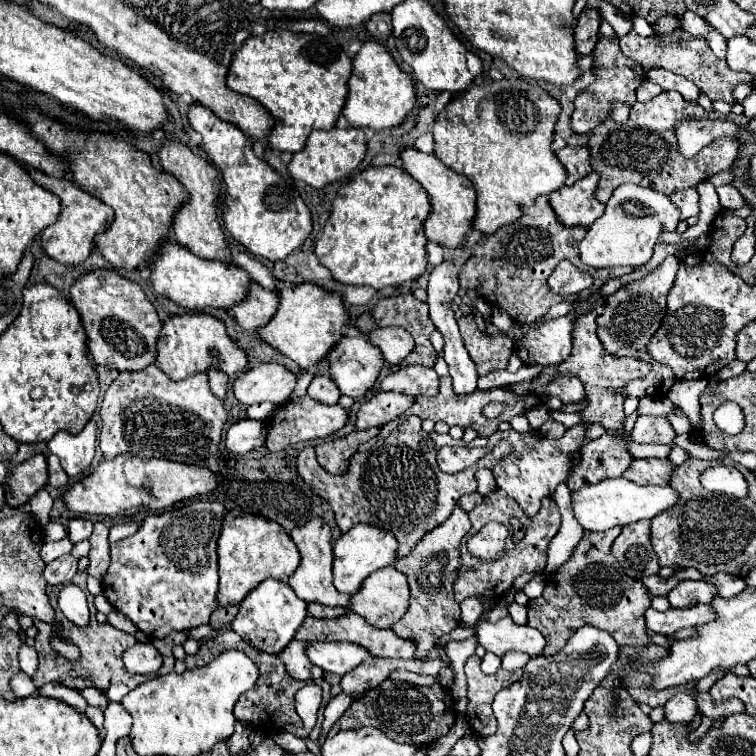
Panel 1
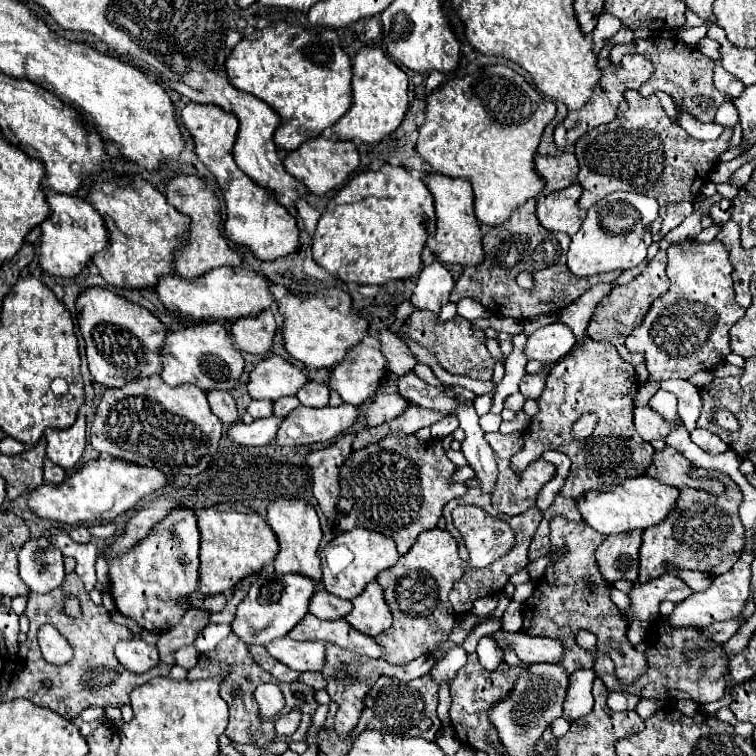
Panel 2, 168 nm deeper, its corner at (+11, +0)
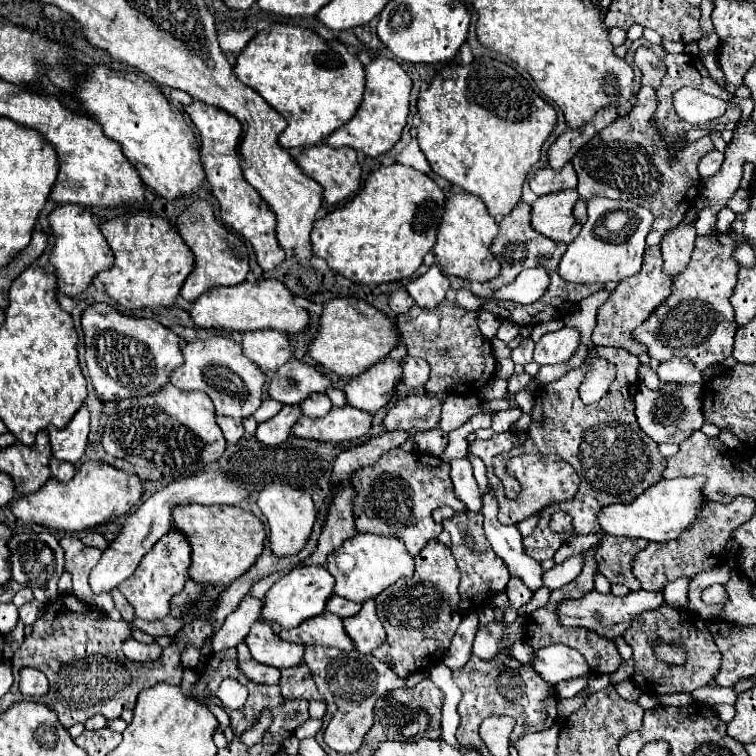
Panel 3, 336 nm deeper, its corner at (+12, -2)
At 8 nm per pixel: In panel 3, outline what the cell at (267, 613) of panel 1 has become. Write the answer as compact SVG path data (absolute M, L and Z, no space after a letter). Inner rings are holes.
M300 566L288 576L278 580L264 598L264 608L260 618L266 622L278 622L282 628L296 628L308 618L324 612L328 598L334 594L334 578L324 566Z

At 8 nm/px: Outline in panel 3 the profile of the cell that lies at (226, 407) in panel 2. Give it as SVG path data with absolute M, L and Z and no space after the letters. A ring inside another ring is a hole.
M218 416L218 426L224 432L224 438L230 444L236 444L242 436L244 436L244 426L240 418L226 418L226 416Z

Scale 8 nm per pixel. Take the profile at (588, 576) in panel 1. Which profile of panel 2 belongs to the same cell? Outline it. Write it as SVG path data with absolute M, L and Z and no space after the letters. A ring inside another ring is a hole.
M563 518L551 520L551 564L547 566L543 578L535 586L535 600L523 602L523 632L529 636L547 636L557 638L565 644L565 656L561 666L573 674L581 668L591 668L595 652L583 652L575 646L577 630L585 628L597 636L597 650L609 654L615 662L615 676L623 686L631 686L637 678L647 672L647 658L643 652L637 652L635 646L627 640L625 614L611 602L613 584L605 582L599 568L595 550L605 540L601 532L589 528L585 522L567 522Z

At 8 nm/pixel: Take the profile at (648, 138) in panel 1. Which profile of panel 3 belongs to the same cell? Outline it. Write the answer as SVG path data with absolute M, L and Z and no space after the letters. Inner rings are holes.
M642 86L638 92L638 104L632 108L632 112L622 118L622 120L614 120L612 126L608 126L606 130L602 130L600 134L596 134L572 160L572 166L578 174L578 194L580 200L574 206L574 218L576 222L584 224L586 222L586 202L592 196L606 196L610 194L610 198L614 200L632 200L638 206L644 206L648 210L652 210L654 214L654 222L652 222L652 230L672 230L674 226L678 226L684 218L684 214L692 208L694 198L698 196L698 188L700 188L700 174L698 174L698 162L704 154L708 154L710 150L714 150L714 144L710 140L710 136L704 136L696 142L688 142L680 152L678 152L678 162L672 162L672 156L668 154L668 146L666 142L660 138L658 130L652 126L652 114L656 112L656 94L654 88L650 86Z

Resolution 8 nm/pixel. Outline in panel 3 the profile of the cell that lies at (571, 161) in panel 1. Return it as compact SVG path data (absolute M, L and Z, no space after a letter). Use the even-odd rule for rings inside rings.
M568 162L568 166L564 166L562 170L552 170L552 168L536 170L528 184L536 196L546 196L552 192L576 188L576 182L578 182L576 172L574 172L572 164Z

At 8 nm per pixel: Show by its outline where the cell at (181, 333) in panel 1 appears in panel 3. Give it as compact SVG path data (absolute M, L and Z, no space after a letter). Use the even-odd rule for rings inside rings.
M210 336L206 340L188 342L182 348L184 366L172 372L170 382L180 390L202 390L206 392L214 406L216 414L232 416L232 418L250 418L258 406L262 404L262 392L266 384L264 372L250 362L244 354L240 344L226 336Z

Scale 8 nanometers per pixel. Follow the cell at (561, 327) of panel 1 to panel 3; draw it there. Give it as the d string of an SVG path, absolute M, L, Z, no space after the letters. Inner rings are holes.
M564 326L562 330L548 332L534 348L534 360L538 364L562 364L568 362L580 346L580 332Z

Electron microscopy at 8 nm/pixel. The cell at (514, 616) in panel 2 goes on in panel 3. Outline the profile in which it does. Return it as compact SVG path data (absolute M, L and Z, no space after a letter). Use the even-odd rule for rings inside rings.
M518 640L518 642L514 644L514 648L512 648L512 656L514 656L516 660L520 660L522 664L530 666L530 662L532 662L532 658L534 658L534 652L532 652L532 648L530 648L524 640Z

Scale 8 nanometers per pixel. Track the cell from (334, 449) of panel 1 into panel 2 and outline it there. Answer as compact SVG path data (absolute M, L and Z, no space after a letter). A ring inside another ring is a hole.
M355 432L341 436L327 448L315 450L307 454L307 466L313 476L313 496L317 498L323 514L329 524L335 520L335 504L339 500L339 468L345 458L351 454L351 442L355 440Z

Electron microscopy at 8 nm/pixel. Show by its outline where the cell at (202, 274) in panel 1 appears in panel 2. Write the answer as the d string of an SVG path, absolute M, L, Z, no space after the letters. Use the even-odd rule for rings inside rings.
M213 268L213 272L207 272L197 280L181 280L177 272L171 272L169 276L165 276L165 280L161 280L161 284L157 284L155 290L167 310L199 322L233 322L241 316L255 316L273 304L273 296L267 290L267 280L247 268Z

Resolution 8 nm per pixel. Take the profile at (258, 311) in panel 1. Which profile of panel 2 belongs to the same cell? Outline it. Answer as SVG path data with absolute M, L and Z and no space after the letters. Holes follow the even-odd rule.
M265 310L261 312L261 316L245 316L241 320L235 320L231 334L239 350L263 356L265 352L271 350L275 330L277 326L275 326L273 312Z

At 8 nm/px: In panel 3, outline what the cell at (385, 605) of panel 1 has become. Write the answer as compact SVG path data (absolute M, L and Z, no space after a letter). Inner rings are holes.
M368 600L362 604L362 610L344 620L344 630L348 632L348 636L354 642L354 650L360 654L368 654L372 650L376 650L378 646L382 646L386 632L376 616L376 604L374 600Z

